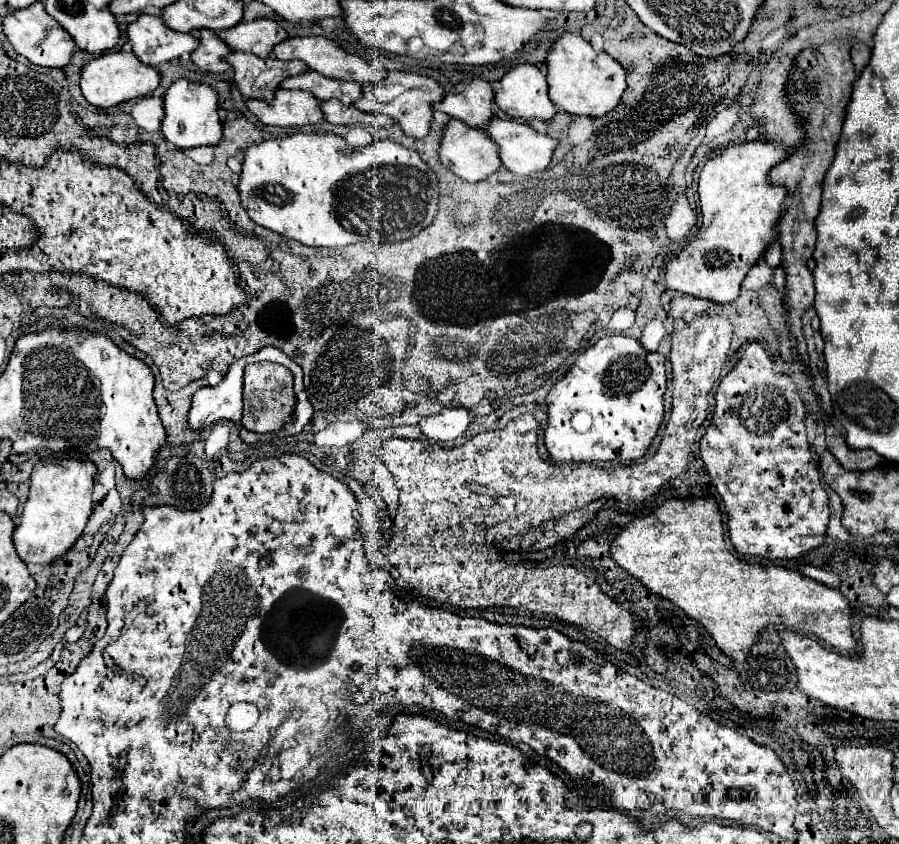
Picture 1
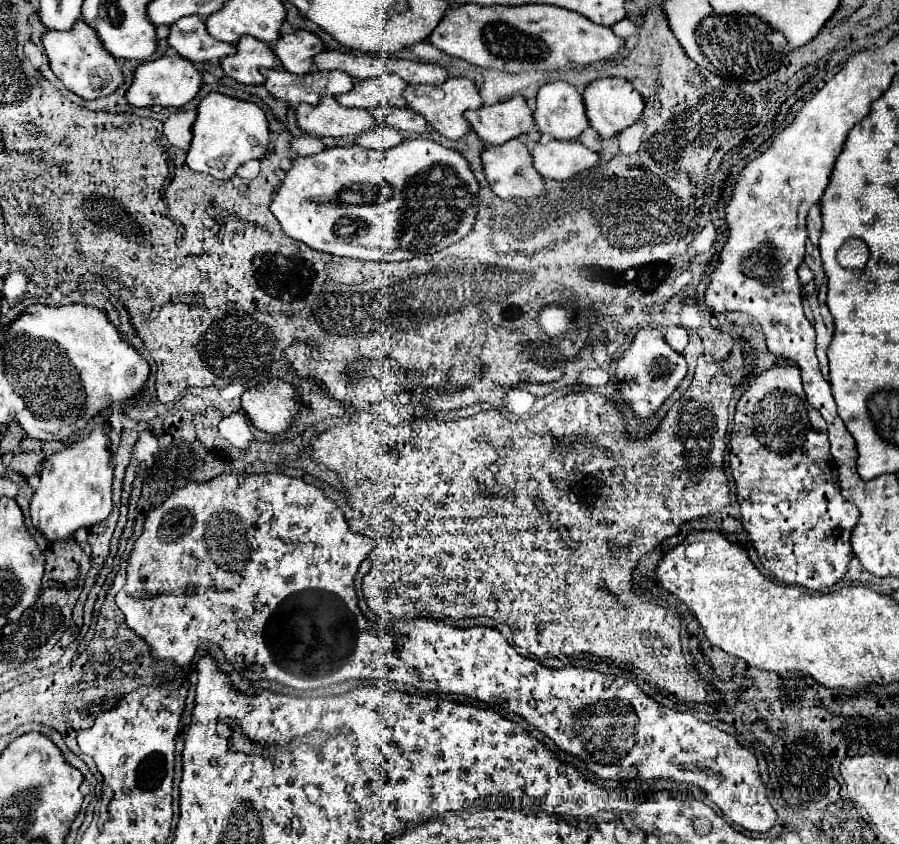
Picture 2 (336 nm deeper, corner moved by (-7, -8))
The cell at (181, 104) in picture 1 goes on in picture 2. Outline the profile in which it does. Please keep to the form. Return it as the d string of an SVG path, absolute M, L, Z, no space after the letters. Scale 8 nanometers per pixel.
M218 92L202 98L198 106L198 116L192 128L192 142L186 156L186 164L194 172L204 172L220 180L234 176L234 170L248 160L260 160L268 150L268 122L264 112L244 100L236 100Z

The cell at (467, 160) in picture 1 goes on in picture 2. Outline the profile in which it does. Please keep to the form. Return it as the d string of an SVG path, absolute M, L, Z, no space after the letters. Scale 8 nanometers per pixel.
M512 138L506 144L500 144L500 146L486 146L482 150L482 166L484 166L484 174L486 174L486 180L492 188L492 192L496 196L500 196L502 200L534 198L534 196L546 194L542 176L536 174L536 170L532 166L530 150L518 138Z

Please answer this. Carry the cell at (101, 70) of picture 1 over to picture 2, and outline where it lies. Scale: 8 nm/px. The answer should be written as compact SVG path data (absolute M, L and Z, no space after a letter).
M174 54L174 56L162 56L162 58L156 58L156 60L140 64L134 70L134 80L132 80L130 88L126 90L124 98L126 98L128 106L134 106L134 108L154 106L154 104L180 108L180 106L184 106L186 102L190 102L198 94L200 86L202 86L202 76L194 68L194 64L184 60L184 58L180 58L178 54Z

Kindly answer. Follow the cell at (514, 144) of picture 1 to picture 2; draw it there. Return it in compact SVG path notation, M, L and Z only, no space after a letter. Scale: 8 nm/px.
M574 140L538 142L532 148L532 158L536 172L550 180L568 180L574 174L592 168L600 160L596 152Z

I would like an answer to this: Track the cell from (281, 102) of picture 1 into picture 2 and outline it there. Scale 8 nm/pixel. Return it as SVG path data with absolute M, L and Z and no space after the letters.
M332 96L320 98L318 106L300 104L296 108L298 128L312 136L358 136L376 126L368 110L344 108Z

